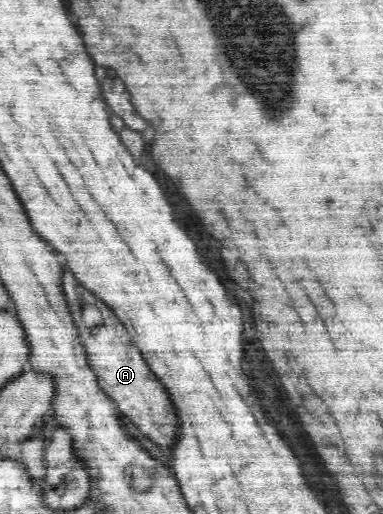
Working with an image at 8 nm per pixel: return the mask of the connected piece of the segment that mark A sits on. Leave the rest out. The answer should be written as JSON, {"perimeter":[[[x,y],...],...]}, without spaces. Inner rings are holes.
{"perimeter":[[[70,270],[64,272],[61,292],[64,293],[67,307],[85,348],[89,367],[99,387],[117,404],[118,412],[136,425],[138,431],[145,434],[152,443],[172,453],[171,448],[176,443],[174,440],[178,440],[180,428],[173,402],[162,380],[151,371],[140,349],[132,344],[127,328],[120,324],[120,320],[116,320],[112,310],[102,300],[96,300],[96,296],[92,296],[92,292],[88,292],[74,278]]]}

